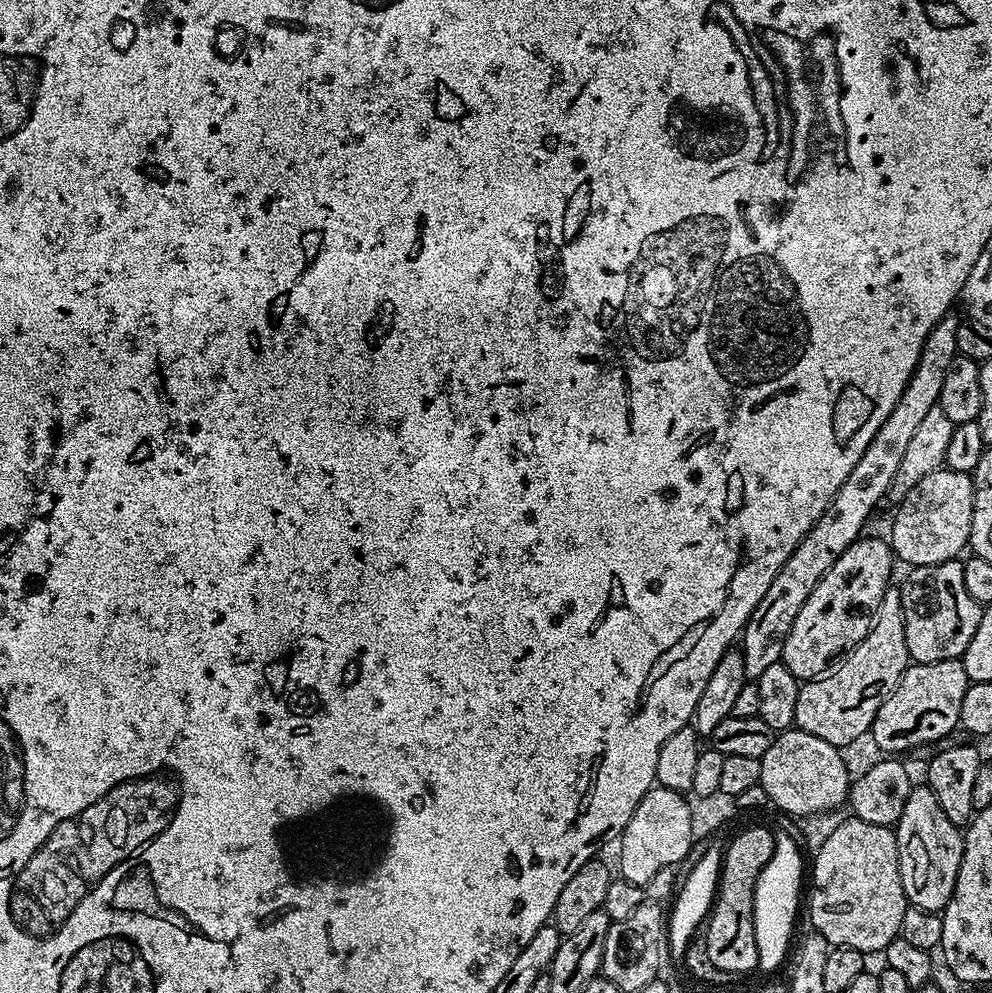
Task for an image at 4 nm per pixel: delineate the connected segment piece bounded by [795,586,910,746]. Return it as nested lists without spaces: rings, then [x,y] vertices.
[[[890,586],[878,606],[872,621],[872,628],[866,634],[866,638],[862,638],[862,642],[847,653],[841,659],[840,665],[827,676],[822,676],[818,680],[809,680],[803,685],[798,694],[795,727],[814,734],[814,738],[822,738],[822,742],[830,742],[837,746],[852,744],[859,736],[867,737],[882,702],[886,702],[888,695],[898,686],[909,663],[906,650],[906,622],[904,621],[900,589]]]

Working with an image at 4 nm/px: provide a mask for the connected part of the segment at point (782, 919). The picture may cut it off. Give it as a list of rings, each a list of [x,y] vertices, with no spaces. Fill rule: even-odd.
[[[779,833],[776,836],[775,852],[770,862],[762,870],[755,887],[754,930],[755,945],[758,949],[757,969],[774,971],[783,961],[787,961],[791,946],[790,940],[796,922],[798,902],[802,900],[802,856],[799,843],[793,838]]]

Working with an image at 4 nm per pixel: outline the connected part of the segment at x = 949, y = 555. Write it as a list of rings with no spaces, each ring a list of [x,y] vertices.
[[[947,466],[922,478],[904,500],[895,505],[896,517],[892,520],[890,535],[895,559],[912,568],[957,559],[972,539],[975,493],[976,485],[969,473],[950,470]]]

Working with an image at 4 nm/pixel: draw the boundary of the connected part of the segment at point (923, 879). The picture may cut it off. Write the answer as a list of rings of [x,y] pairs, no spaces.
[[[927,786],[913,787],[906,806],[902,809],[902,818],[894,825],[896,845],[900,855],[900,877],[902,890],[909,905],[927,912],[943,913],[945,906],[954,894],[954,882],[964,853],[964,837],[961,829],[938,806]]]

